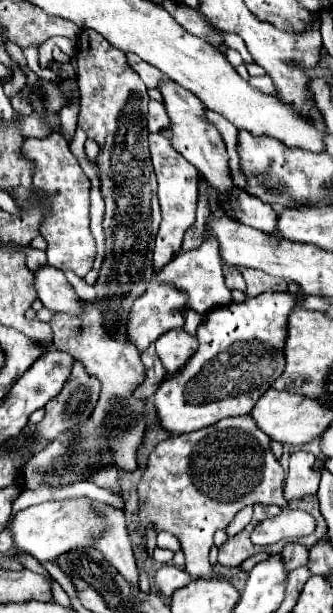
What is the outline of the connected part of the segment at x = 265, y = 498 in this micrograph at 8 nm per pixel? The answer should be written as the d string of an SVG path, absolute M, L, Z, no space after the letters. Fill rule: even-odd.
M251 415L243 417L229 417L221 419L219 423L185 433L185 435L173 435L171 439L159 443L147 463L147 469L143 471L143 477L139 481L137 493L139 493L139 515L143 519L141 535L145 539L145 527L147 523L155 523L157 533L169 531L173 533L179 543L181 551L185 553L185 571L193 579L217 579L215 565L209 563L209 549L213 547L213 533L217 529L225 529L231 519L247 505L279 505L281 509L287 507L287 501L283 497L283 467L273 457L269 449L269 437L255 425Z

